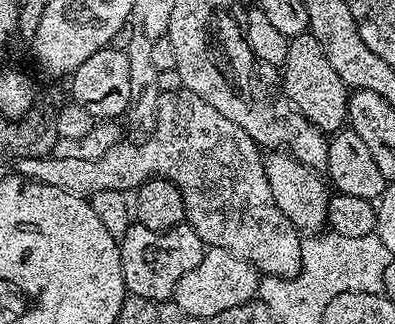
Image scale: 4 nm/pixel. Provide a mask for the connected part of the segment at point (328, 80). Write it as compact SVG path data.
M307 34L289 37L287 57L280 67L280 79L286 97L298 107L304 118L308 118L308 122L312 122L312 126L327 134L333 134L347 123L346 111L350 92L340 74L336 74L332 62L328 62L324 46L320 46L314 36Z

